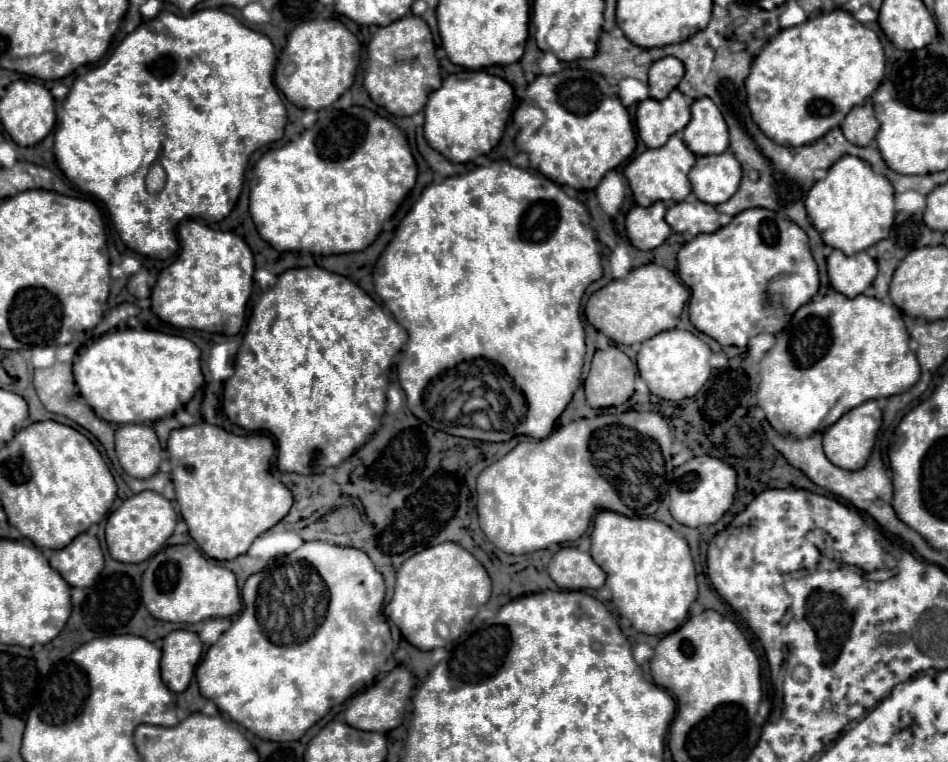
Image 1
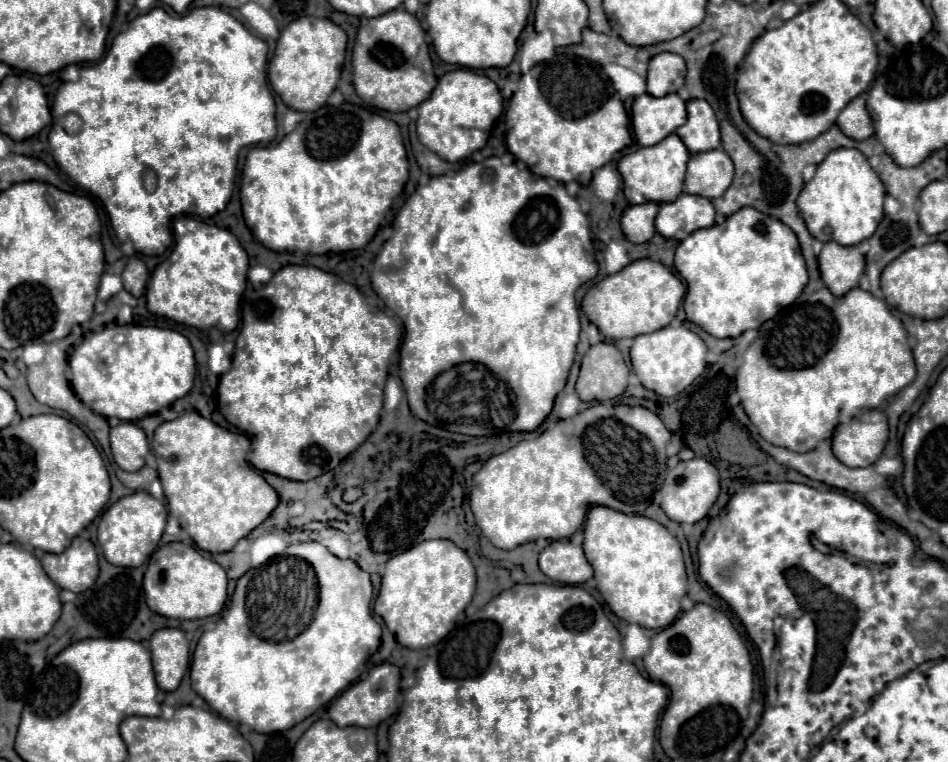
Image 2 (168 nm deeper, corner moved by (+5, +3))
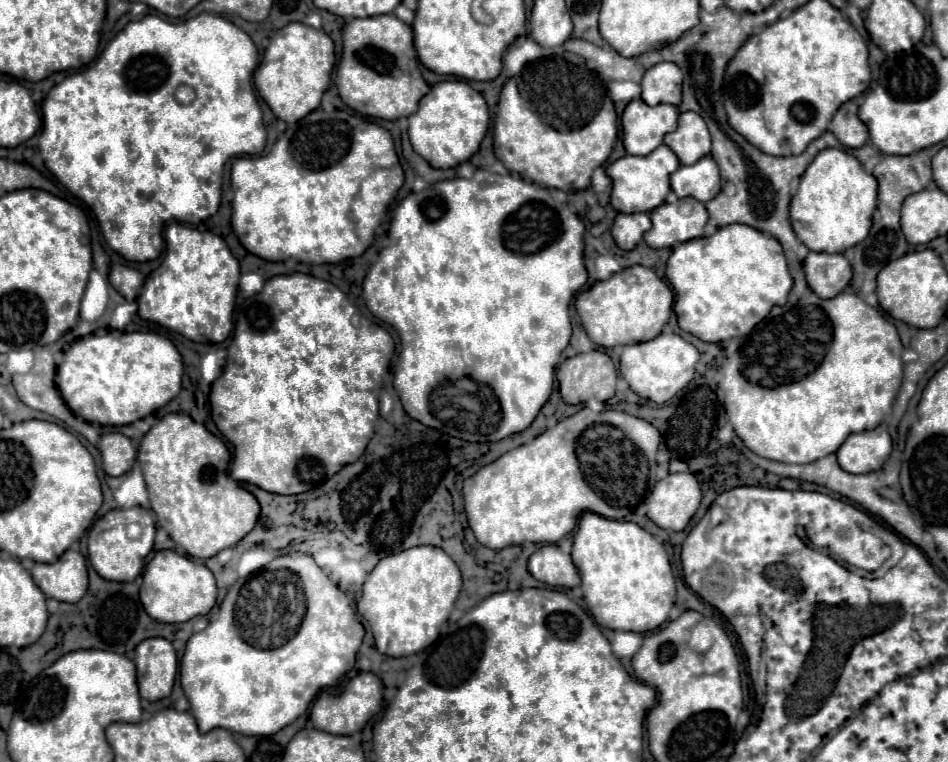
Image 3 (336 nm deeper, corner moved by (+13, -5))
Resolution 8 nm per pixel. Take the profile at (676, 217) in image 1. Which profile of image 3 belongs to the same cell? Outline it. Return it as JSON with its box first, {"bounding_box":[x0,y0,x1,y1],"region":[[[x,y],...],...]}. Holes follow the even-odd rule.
{"bounding_box":[644,197,708,249],"region":[[[692,197],[664,203],[660,209],[654,209],[650,217],[652,229],[644,233],[644,241],[654,249],[674,247],[688,239],[702,237],[704,225],[708,223],[708,211]]]}

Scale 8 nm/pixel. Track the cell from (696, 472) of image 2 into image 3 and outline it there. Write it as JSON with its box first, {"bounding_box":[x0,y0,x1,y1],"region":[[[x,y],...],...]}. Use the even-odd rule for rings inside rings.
{"bounding_box":[648,460,702,531],"region":[[[664,460],[664,479],[656,483],[648,497],[648,517],[660,527],[682,531],[702,501],[702,489],[692,473],[670,473],[669,460]]]}

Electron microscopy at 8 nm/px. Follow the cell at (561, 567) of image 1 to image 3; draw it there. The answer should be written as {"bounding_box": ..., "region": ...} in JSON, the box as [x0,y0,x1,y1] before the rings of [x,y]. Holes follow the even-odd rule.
{"bounding_box":[528,545,580,587],"region":[[[558,545],[540,547],[528,559],[528,571],[534,579],[552,587],[578,587],[580,575],[572,565],[572,557],[560,551]]]}

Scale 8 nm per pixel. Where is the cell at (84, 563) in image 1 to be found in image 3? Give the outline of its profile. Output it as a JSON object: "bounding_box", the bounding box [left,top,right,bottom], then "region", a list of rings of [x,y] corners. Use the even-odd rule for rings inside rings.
{"bounding_box":[32,549,88,603],"region":[[[68,549],[56,563],[36,563],[32,577],[46,597],[64,603],[78,603],[88,589],[86,559],[80,551]]]}

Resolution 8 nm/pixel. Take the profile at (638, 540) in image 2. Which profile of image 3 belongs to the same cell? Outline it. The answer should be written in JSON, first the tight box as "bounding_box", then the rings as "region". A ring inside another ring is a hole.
{"bounding_box":[572,513,676,633],"region":[[[584,513],[574,535],[572,561],[582,579],[584,601],[598,625],[648,633],[668,621],[676,597],[676,581],[664,545],[636,523],[612,521]]]}

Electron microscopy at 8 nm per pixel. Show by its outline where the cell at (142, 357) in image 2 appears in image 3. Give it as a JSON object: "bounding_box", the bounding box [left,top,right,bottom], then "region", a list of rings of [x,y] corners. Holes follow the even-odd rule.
{"bounding_box":[56,329,182,427],"region":[[[108,329],[100,335],[92,333],[88,337],[82,337],[70,347],[58,367],[56,385],[64,403],[76,415],[84,417],[90,423],[120,427],[130,425],[146,415],[152,415],[156,409],[170,403],[182,389],[182,373],[182,357],[168,337],[162,337],[158,333],[122,333]]]}

